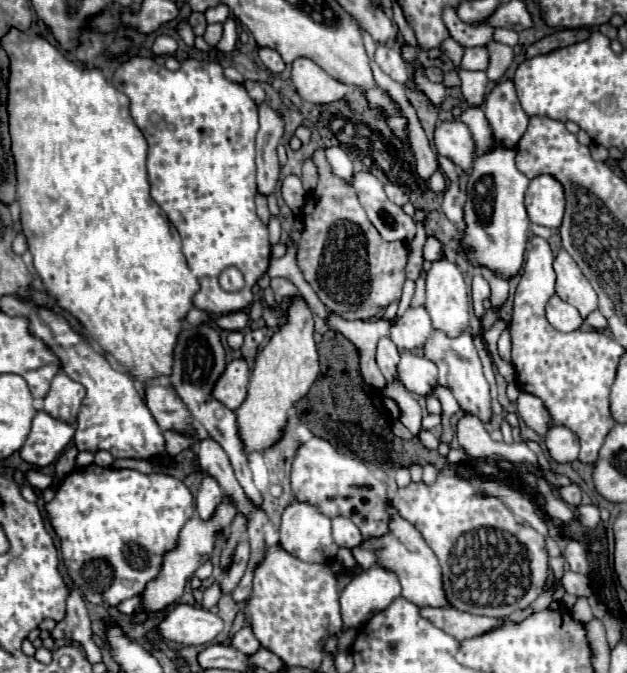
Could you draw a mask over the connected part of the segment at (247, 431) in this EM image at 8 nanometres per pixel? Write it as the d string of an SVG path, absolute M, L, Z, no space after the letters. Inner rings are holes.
M292 299L286 325L282 325L270 343L258 353L248 385L252 391L248 391L246 401L236 409L238 433L242 435L246 453L264 451L282 439L290 409L308 393L310 385L318 377L318 371L320 367L314 343L312 311L304 299Z

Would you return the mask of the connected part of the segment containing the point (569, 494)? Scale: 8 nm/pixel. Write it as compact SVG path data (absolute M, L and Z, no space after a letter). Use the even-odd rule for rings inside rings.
M568 485L568 487L562 487L560 489L560 495L562 495L562 499L568 503L568 505L572 505L572 507L578 507L580 505L580 497L582 497L582 491L580 491L580 487L578 485Z

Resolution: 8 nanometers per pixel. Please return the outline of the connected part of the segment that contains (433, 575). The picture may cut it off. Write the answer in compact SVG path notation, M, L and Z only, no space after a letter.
M388 505L390 513L390 529L380 539L370 539L362 543L362 549L370 549L376 553L378 563L390 571L396 571L400 585L402 585L402 597L412 601L418 607L450 607L446 593L442 591L442 571L440 563L434 555L434 551L426 545L422 535L406 521L402 519L392 505Z

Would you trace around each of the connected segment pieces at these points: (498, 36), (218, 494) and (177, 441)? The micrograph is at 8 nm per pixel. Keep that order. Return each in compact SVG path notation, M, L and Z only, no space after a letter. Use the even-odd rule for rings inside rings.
M496 29L494 39L496 39L498 43L504 43L504 45L514 47L514 45L518 43L518 33L516 33L516 31L510 31L510 29Z
M206 475L206 479L202 479L200 483L200 491L196 497L196 511L202 519L210 519L216 505L222 501L222 489L218 485L218 481L210 475Z
M166 431L164 433L166 439L166 453L168 457L176 457L180 451L192 447L194 443L198 443L198 437L190 437L190 435L182 435L182 433L174 433L174 431Z

